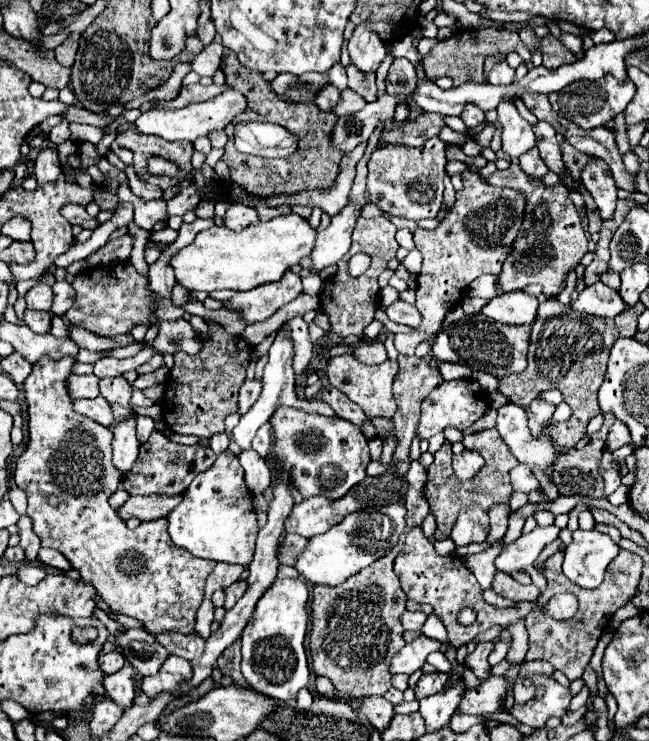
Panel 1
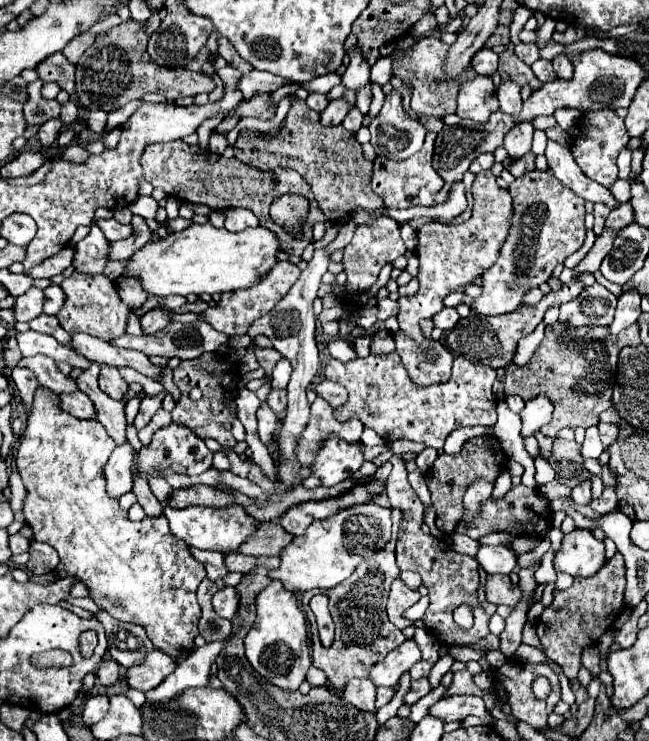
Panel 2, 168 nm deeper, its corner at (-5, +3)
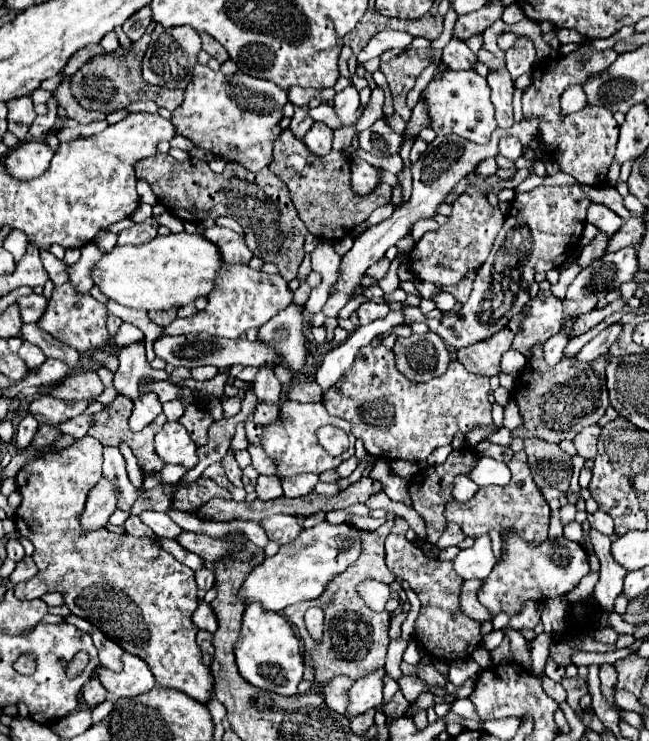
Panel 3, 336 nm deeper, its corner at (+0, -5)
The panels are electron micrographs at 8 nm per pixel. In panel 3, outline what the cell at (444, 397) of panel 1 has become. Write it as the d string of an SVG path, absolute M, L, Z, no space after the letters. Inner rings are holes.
M366 345L358 351L354 365L346 371L338 383L326 393L326 401L322 399L326 411L330 415L342 417L352 425L354 437L364 441L366 451L378 459L406 459L406 461L424 461L436 447L450 445L452 437L460 433L468 433L474 425L492 425L492 405L488 401L490 383L486 377L470 375L458 361L450 361L446 373L442 377L434 377L434 381L426 383L410 383L394 365L392 349L384 345L372 347Z

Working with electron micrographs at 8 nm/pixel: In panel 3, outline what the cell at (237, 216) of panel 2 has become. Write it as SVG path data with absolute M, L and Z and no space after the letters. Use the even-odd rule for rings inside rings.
M206 227L202 229L202 237L206 237L210 243L218 247L226 263L248 263L252 259L250 249L244 243L244 237L234 233L232 229L226 227Z

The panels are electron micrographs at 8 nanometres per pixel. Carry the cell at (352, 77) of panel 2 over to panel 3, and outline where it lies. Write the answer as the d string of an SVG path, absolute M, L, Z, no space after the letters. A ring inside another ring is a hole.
M346 87L344 91L336 93L334 97L334 109L338 113L338 117L342 117L342 127L352 127L358 121L358 105L360 105L360 97L356 87Z

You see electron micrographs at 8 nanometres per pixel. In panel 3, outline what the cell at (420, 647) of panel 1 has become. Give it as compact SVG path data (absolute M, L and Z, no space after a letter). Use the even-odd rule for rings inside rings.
M384 669L370 673L358 681L354 681L352 689L348 691L348 709L346 717L356 717L366 713L368 709L380 707L382 701L382 677Z

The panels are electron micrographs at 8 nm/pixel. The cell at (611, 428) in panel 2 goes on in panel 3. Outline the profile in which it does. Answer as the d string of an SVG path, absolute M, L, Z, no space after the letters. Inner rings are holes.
M592 425L592 427L582 429L574 437L574 445L576 445L576 451L578 451L580 457L584 457L584 459L594 459L596 457L596 441L598 441L598 435L600 435L600 427L598 425Z

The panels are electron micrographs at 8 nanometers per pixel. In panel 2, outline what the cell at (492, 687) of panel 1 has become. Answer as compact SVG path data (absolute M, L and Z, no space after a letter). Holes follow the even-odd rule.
M453 695L453 697L443 697L439 703L435 703L429 709L431 715L441 717L443 721L463 721L469 715L481 717L488 721L493 718L489 713L485 713L485 703L483 697L477 695Z

